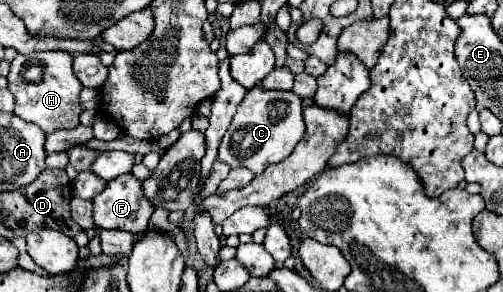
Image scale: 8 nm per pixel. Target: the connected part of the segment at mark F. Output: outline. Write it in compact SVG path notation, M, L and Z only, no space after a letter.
M121 175L121 177L109 181L105 191L93 199L93 219L95 219L95 225L101 229L121 229L121 231L129 231L133 235L143 233L149 227L149 217L153 211L155 211L155 207L145 197L141 181L133 175Z

